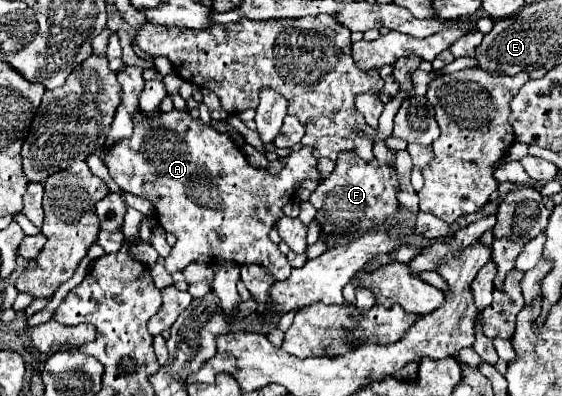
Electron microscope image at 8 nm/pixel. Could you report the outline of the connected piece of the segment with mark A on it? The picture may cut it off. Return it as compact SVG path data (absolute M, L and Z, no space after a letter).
M171 110L169 114L157 116L157 120L145 120L141 112L133 112L135 130L131 138L119 140L103 150L103 162L123 192L145 196L157 212L159 224L165 232L171 232L177 242L171 248L171 254L165 258L165 268L169 274L183 272L191 262L203 264L221 264L225 260L235 264L257 264L263 266L275 282L289 278L291 266L285 254L269 240L269 230L275 226L275 220L283 216L281 208L293 198L295 184L303 180L319 180L317 158L309 146L291 152L287 166L281 174L269 174L263 168L253 168L239 146L227 134L215 132L209 124L203 124L199 118L193 118L187 110Z

